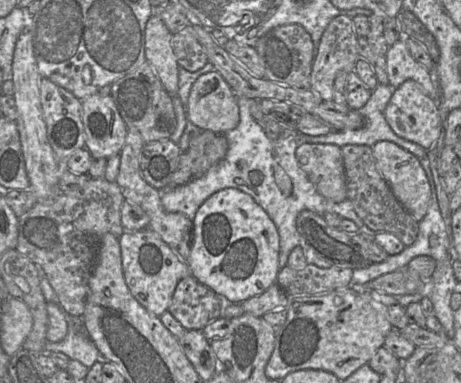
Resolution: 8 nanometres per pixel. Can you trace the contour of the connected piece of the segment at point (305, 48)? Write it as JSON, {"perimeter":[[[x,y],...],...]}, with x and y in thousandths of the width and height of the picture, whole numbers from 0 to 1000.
{"perimeter":[[[623,63],[597,70],[573,89],[553,117],[570,172],[577,206],[655,232],[672,232],[672,196],[683,149],[675,91],[649,63]]]}

